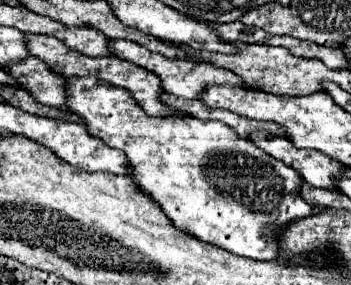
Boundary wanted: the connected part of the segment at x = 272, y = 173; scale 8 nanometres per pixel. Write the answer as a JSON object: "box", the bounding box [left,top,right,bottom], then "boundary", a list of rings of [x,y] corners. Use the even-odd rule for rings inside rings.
{"box":[68,77,316,261],"boundary":[[[68,77],[68,109],[84,117],[90,135],[100,137],[108,147],[122,149],[134,169],[134,179],[142,191],[152,195],[172,223],[190,231],[190,235],[204,239],[206,243],[218,245],[234,255],[272,261],[280,257],[280,233],[282,229],[298,219],[316,213],[316,207],[306,203],[300,195],[304,179],[296,169],[276,161],[272,155],[264,153],[254,141],[242,141],[220,121],[200,121],[196,117],[166,117],[156,119],[144,113],[128,89],[108,85],[96,77]]]}

